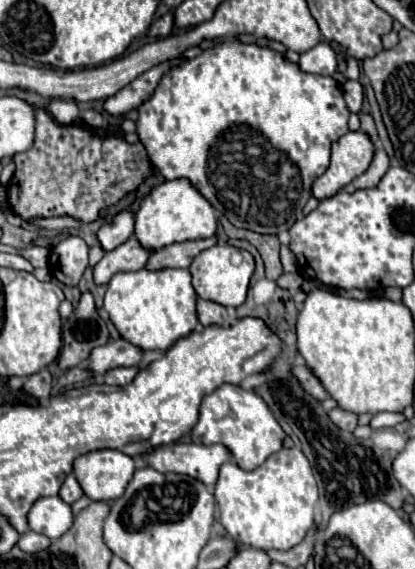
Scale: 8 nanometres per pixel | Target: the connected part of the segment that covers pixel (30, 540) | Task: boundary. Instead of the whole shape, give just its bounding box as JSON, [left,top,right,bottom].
[18,531,50,553]

